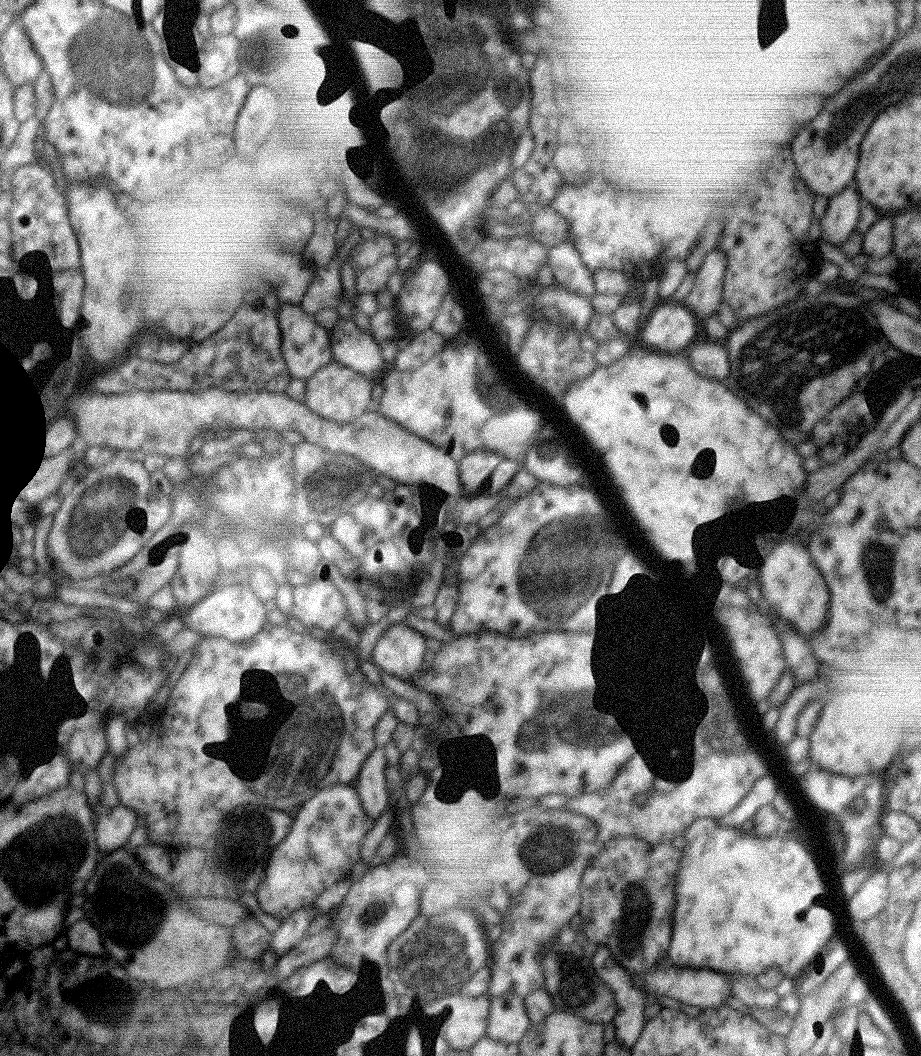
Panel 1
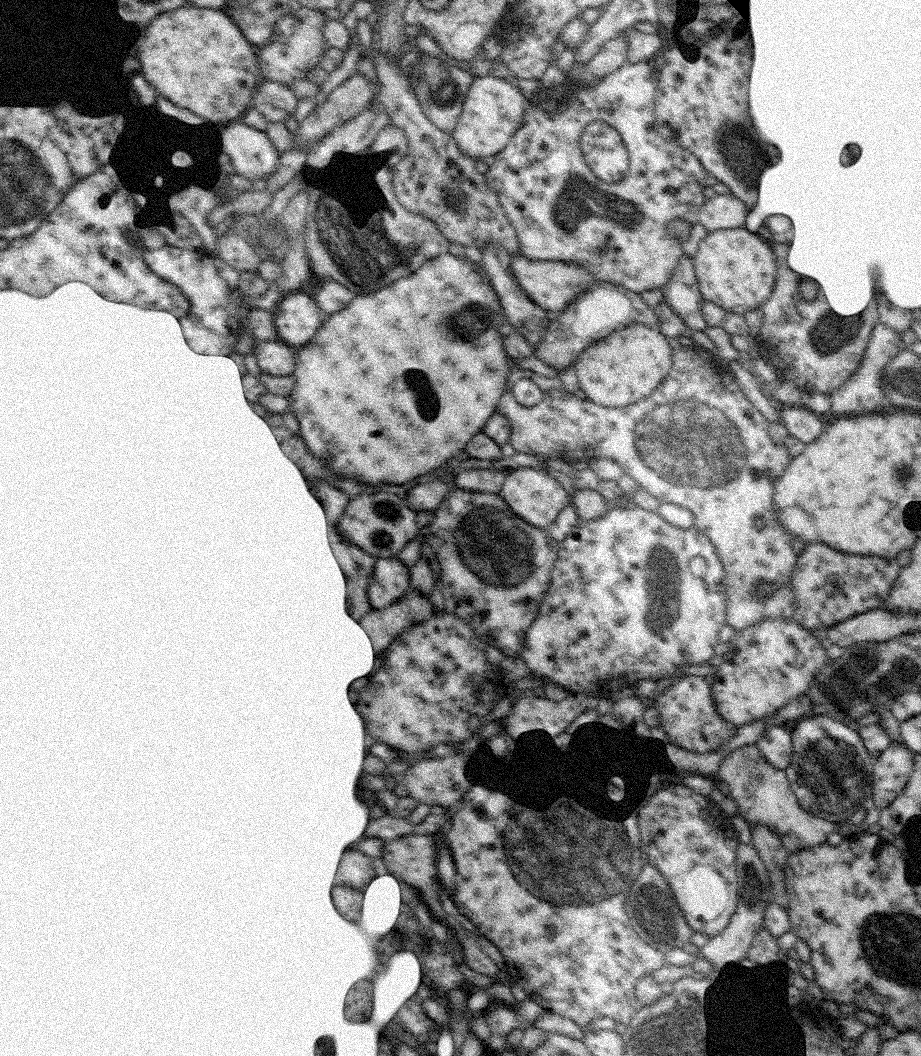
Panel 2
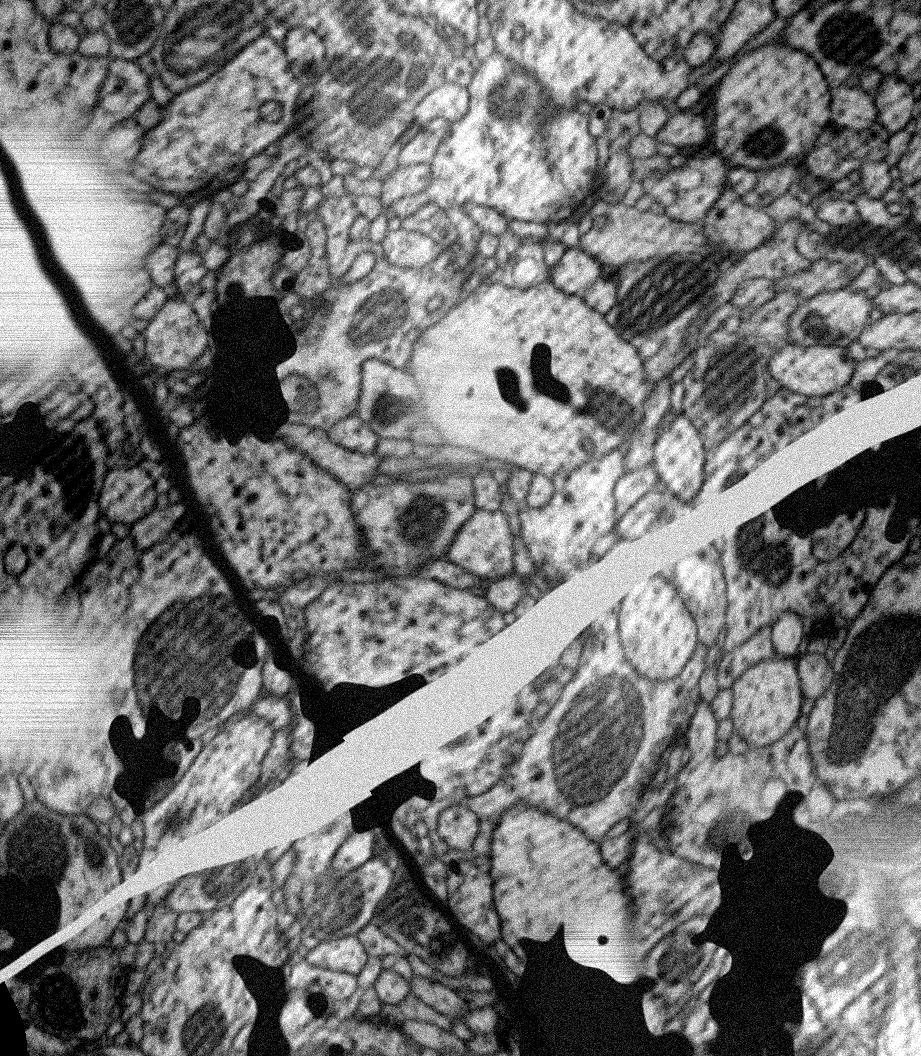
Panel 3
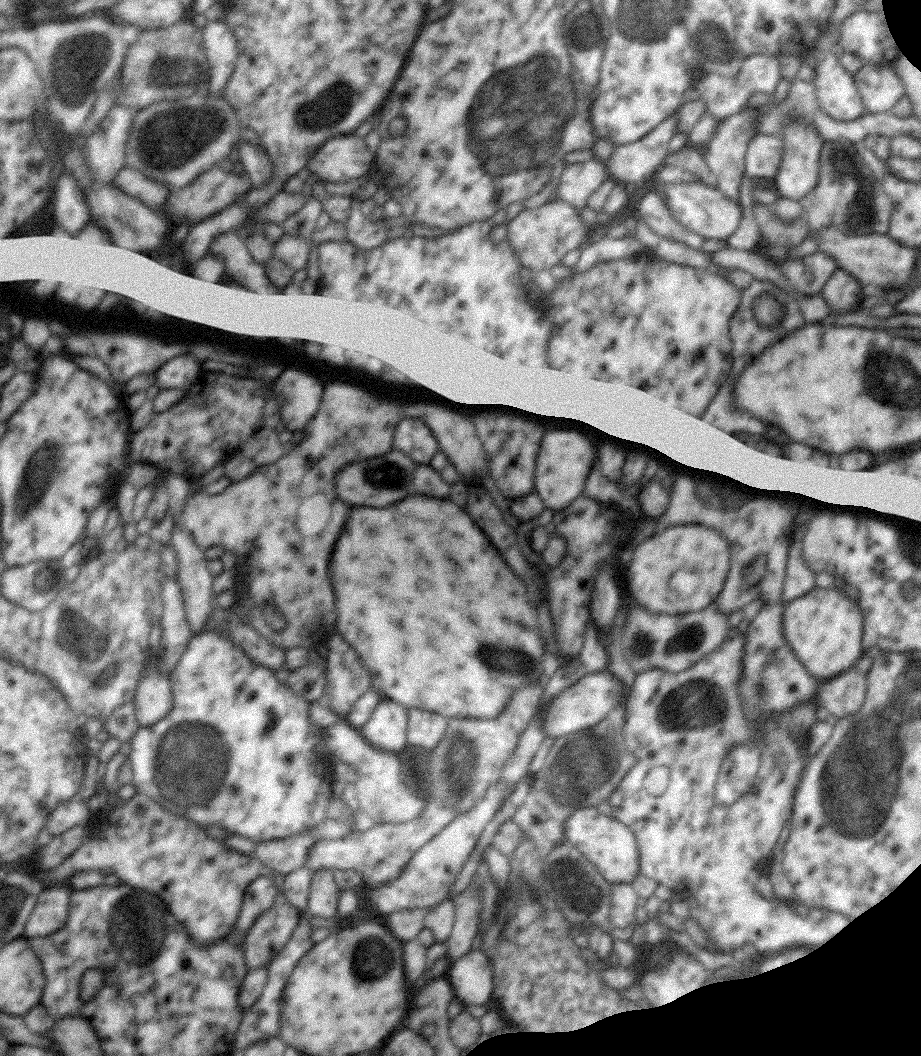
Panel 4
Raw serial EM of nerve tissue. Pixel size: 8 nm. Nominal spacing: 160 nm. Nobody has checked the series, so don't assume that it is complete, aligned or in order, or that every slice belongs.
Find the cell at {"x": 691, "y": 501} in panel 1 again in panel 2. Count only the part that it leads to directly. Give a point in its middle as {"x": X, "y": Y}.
{"x": 393, "y": 388}

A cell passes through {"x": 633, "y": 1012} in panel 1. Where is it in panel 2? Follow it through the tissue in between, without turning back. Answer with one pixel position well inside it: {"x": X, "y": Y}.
{"x": 878, "y": 626}

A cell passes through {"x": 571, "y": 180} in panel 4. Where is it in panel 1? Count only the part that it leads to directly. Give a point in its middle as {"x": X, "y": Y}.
{"x": 371, "y": 786}

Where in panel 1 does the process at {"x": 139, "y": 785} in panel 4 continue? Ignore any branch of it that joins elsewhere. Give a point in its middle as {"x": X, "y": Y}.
{"x": 641, "y": 235}

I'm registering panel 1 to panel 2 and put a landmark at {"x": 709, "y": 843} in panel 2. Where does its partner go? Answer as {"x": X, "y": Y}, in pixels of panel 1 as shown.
{"x": 337, "y": 863}

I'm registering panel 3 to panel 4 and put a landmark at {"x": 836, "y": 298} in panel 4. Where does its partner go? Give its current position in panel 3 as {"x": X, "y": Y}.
{"x": 469, "y": 891}

